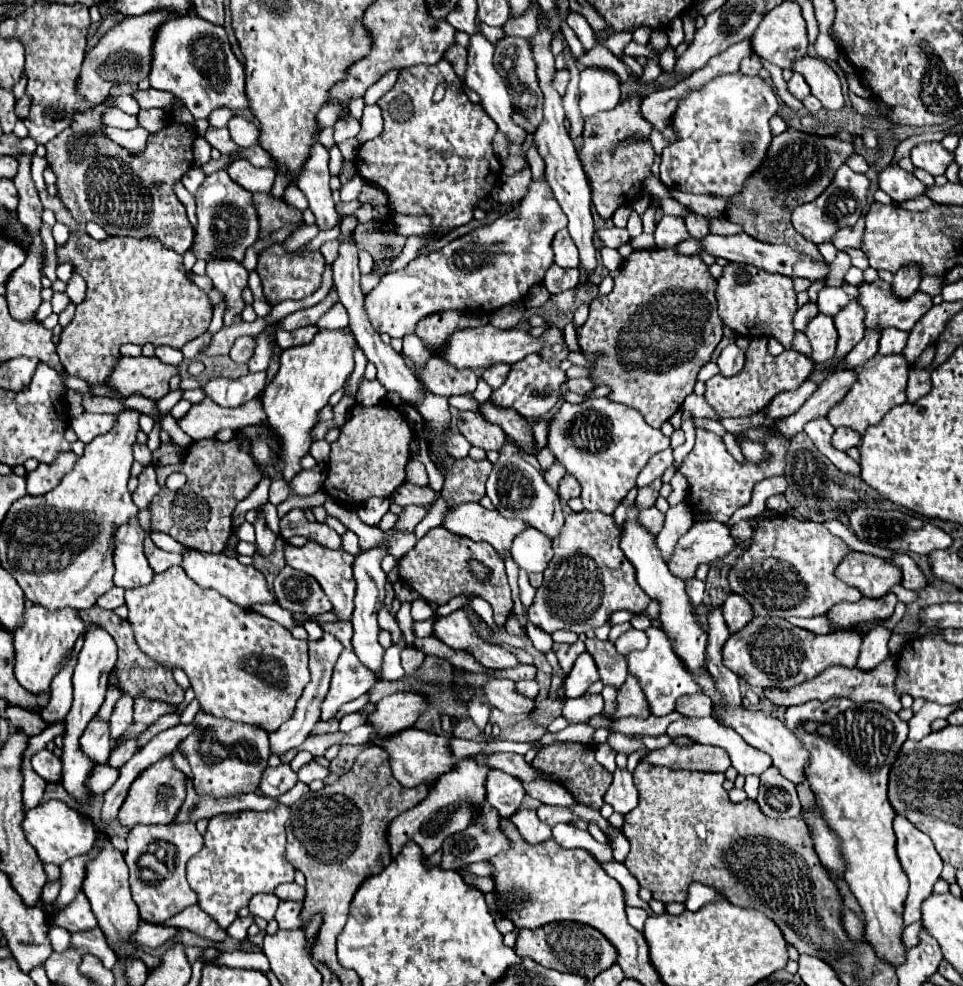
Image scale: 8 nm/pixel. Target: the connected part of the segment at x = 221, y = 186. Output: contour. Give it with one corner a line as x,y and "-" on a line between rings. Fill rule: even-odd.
219,170
205,178
205,182
199,186
195,194
195,200
197,200
197,232
193,252
197,254
197,258
209,260
209,256
229,256
241,262
245,250
259,236
257,212
253,208
251,194
245,192
245,188
237,188
237,184
229,180
229,174
225,170

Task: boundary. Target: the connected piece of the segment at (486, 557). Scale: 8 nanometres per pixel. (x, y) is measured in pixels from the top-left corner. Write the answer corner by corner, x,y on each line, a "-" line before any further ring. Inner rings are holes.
433,528
429,530
403,558
401,558
401,580
409,584
413,590
417,590
429,604
445,604
453,596
479,596
487,600
493,608
493,620
495,626
503,626
507,616
513,610
513,600
511,600
511,588
507,582
505,566
501,556
489,548
485,542
475,542
463,536
453,536
445,528
-
475,558
489,566
493,570
493,576
487,582
479,582
471,572
469,572
469,560

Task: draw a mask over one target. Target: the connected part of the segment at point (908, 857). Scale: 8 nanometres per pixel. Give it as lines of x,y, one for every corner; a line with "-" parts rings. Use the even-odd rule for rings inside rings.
895,816
893,820
893,830
897,836
897,858
909,878
909,894
905,900
905,910
903,910
903,924
909,926
913,922
921,922
921,904
927,900
927,896
931,896
933,884
941,878
941,870
943,870
943,860
937,854
933,842
929,840
927,834
923,834
921,830
917,830
909,820
905,820
903,816

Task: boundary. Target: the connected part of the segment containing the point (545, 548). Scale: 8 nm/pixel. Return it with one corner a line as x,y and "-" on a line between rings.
525,528
511,544
511,554
525,572
543,572
553,558
551,540
535,528

